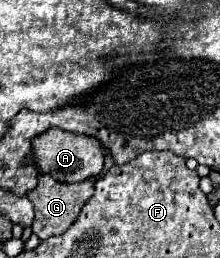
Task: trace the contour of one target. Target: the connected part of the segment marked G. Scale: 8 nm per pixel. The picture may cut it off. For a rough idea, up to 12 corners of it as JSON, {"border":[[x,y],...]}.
{"border":[[41,175],[27,197],[33,233],[65,233],[93,195],[93,181],[59,183]]}

